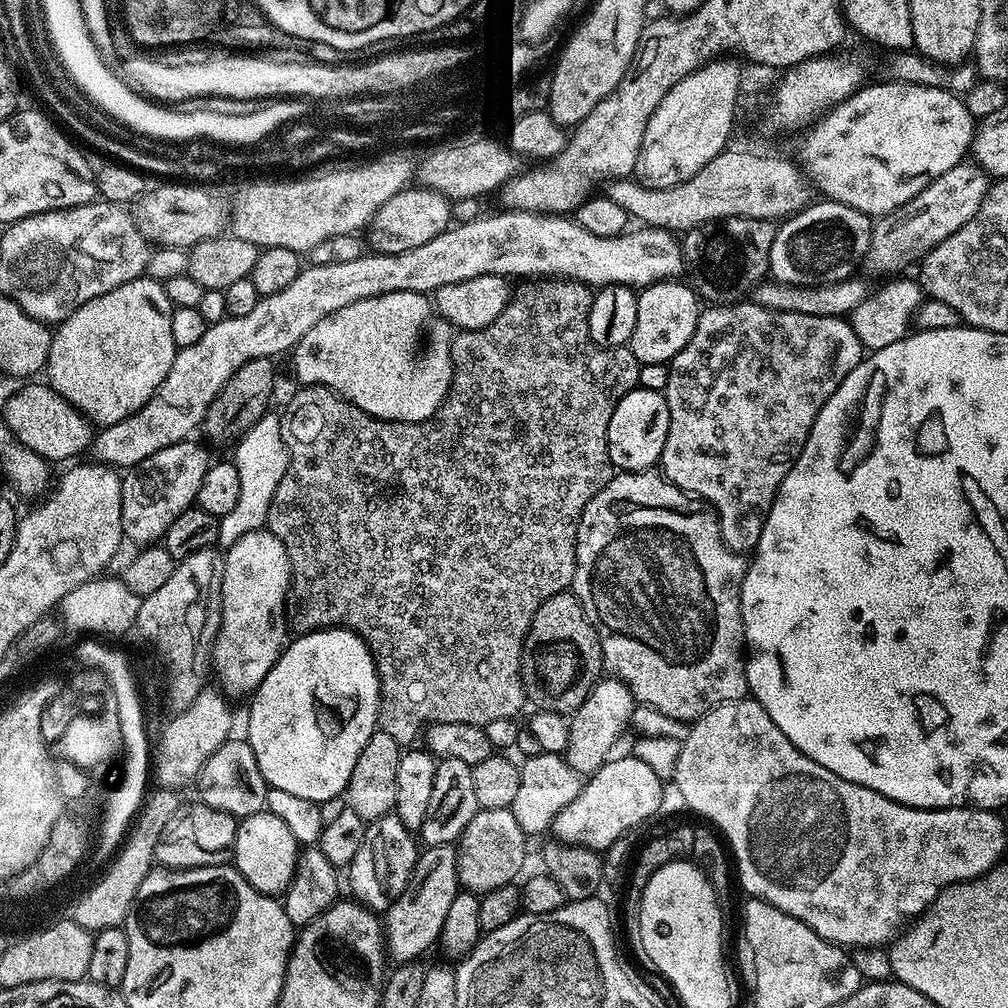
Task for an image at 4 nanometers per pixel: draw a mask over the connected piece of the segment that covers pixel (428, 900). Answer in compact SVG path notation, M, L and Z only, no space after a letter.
M451 844L425 847L417 855L416 869L412 871L412 881L396 901L388 908L382 920L382 931L386 952L389 957L393 956L396 964L416 962L421 959L420 955L427 950L431 944L435 945L440 939L440 932L446 922L446 914L450 914L450 906L454 906L454 898L460 888L460 879L456 876L456 849Z

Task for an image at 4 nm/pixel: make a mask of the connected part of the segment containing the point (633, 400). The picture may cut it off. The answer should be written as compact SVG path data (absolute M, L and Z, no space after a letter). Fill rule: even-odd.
M639 386L630 390L630 394L621 398L618 406L614 406L614 414L610 414L608 449L613 469L620 472L647 472L653 466L659 465L669 430L670 410L667 395Z

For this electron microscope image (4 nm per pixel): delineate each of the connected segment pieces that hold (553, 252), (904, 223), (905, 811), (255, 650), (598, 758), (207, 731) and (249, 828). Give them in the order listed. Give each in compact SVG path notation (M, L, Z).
M500 210L497 216L480 214L475 220L457 223L450 226L438 238L430 238L423 246L414 246L414 250L402 250L402 254L382 254L372 252L354 258L354 262L334 262L330 266L301 267L298 278L286 286L286 290L278 290L278 294L261 296L258 306L245 316L228 316L222 322L210 324L206 334L194 346L186 346L177 351L174 366L170 366L170 374L158 386L156 393L130 418L122 418L122 422L101 427L95 433L90 445L90 456L93 461L107 465L117 470L135 468L150 454L158 454L158 450L166 450L166 446L174 446L178 442L189 439L192 431L199 429L204 422L206 410L214 402L214 398L226 386L228 379L245 364L254 358L276 358L279 352L291 353L296 343L322 318L342 310L342 306L350 306L359 300L374 298L382 294L395 292L422 292L434 294L442 286L450 282L466 282L479 276L524 276L520 278L563 278L577 280L579 284L603 286L606 284L625 284L627 288L639 290L659 280L670 280L683 277L686 272L684 249L681 241L675 235L661 228L637 227L637 232L626 230L621 236L602 238L598 234L590 234L590 230L582 230L575 219L564 214L545 214L543 212L513 212Z
M970 162L956 164L946 174L942 174L930 186L926 186L903 208L879 217L872 229L872 241L868 247L868 255L864 257L863 267L868 267L876 276L888 278L900 274L903 268L915 265L924 259L924 255L938 246L954 230L961 228L982 206L984 195L990 187L989 177L984 170Z
M751 698L711 708L689 727L688 737L679 748L676 788L690 811L713 820L708 822L722 833L735 871L740 871L739 887L741 884L749 897L778 906L778 910L806 922L831 944L855 948L887 945L905 923L904 916L921 915L943 888L978 878L1001 863L1004 824L995 811L971 806L911 808L866 786L846 782L846 778L838 778L802 754L778 730L764 707Z
M273 532L242 534L224 552L222 618L216 640L210 645L210 672L213 677L216 675L219 691L225 697L251 697L262 678L270 674L274 662L278 662L290 633L286 605L291 582L292 567L286 546Z
M615 678L597 680L586 702L582 702L582 706L571 713L568 720L568 749L562 755L575 772L591 774L608 763L613 755L612 747L619 742L624 728L626 732L629 727L633 707L632 691L624 681Z
M205 690L186 710L171 717L173 720L160 732L160 741L154 744L154 780L159 787L184 790L191 780L193 783L199 777L210 754L230 739L232 712L227 703L229 701L219 691Z
M265 810L245 816L237 823L231 859L235 868L246 878L246 882L254 886L254 890L279 897L292 885L296 859L301 851L301 845L297 844L294 834L290 834L286 822L282 822L282 818L278 818L273 812Z

